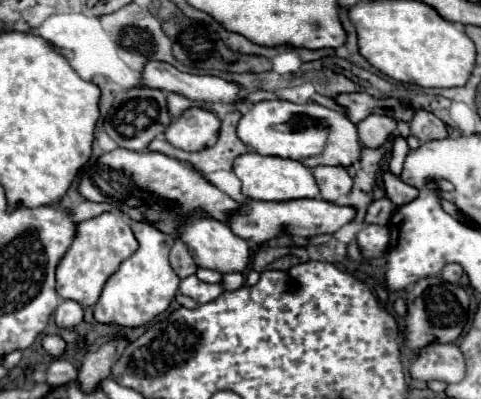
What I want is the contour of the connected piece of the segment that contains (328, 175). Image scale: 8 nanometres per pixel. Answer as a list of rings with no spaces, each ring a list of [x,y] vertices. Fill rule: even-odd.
[[[315,166],[313,176],[319,184],[321,198],[327,202],[349,194],[353,188],[353,178],[345,172],[343,166]]]

